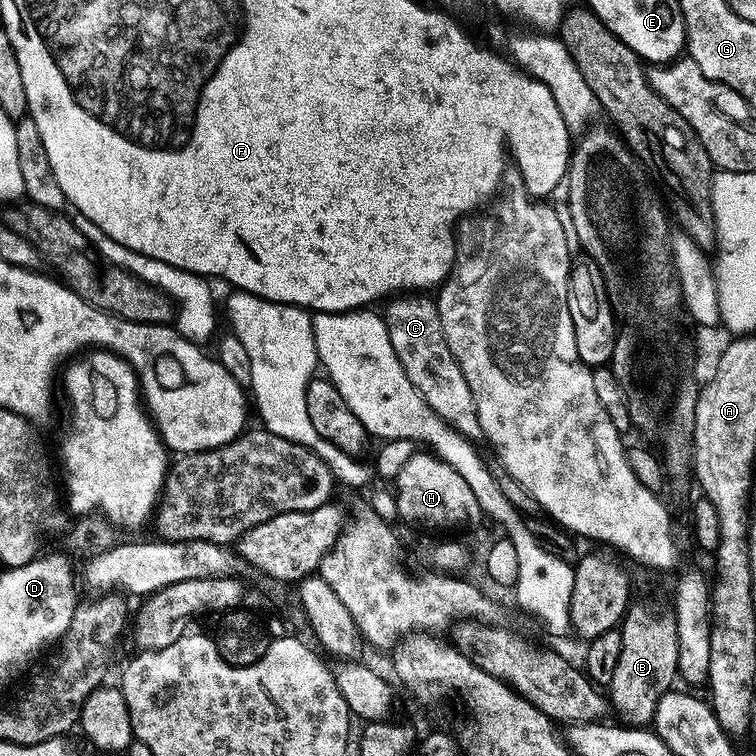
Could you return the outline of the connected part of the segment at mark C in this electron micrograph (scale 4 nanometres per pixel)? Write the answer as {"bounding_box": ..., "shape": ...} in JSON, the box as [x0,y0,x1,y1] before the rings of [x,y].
{"bounding_box":[382,294,481,438],"shape":[[[400,294],[389,299],[387,304],[388,309],[383,309],[382,315],[390,334],[390,346],[394,346],[394,354],[398,354],[398,362],[402,362],[406,378],[410,378],[413,386],[420,391],[421,398],[455,432],[469,438],[479,437],[481,431],[476,403],[466,382],[466,374],[462,374],[454,354],[450,354],[435,299],[428,294]]]}

